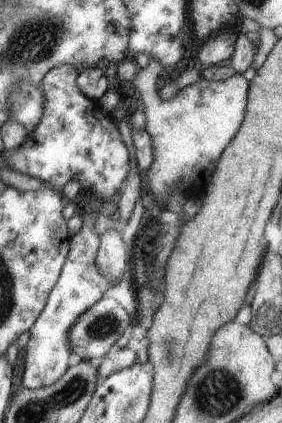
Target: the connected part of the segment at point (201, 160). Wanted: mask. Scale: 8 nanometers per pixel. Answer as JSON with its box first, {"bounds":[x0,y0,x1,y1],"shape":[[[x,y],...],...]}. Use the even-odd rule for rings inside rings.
{"bounds":[132,58,249,230],"shape":[[[158,58],[151,59],[132,82],[144,106],[145,129],[151,136],[154,149],[154,160],[144,173],[147,190],[152,192],[157,207],[163,204],[164,210],[176,214],[180,230],[189,219],[182,213],[185,202],[188,198],[201,198],[221,154],[244,120],[249,83],[243,74],[238,73],[223,81],[203,78],[178,91],[174,98],[162,100],[156,88],[161,68]]]}

